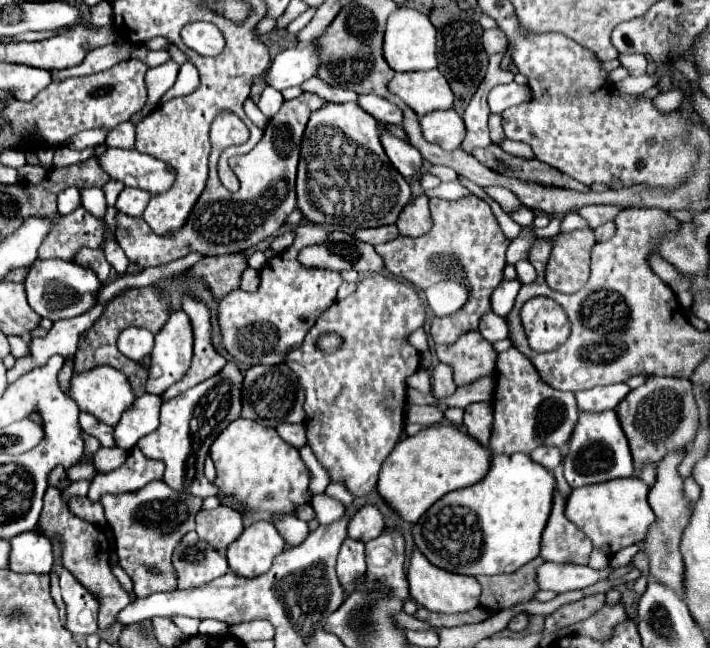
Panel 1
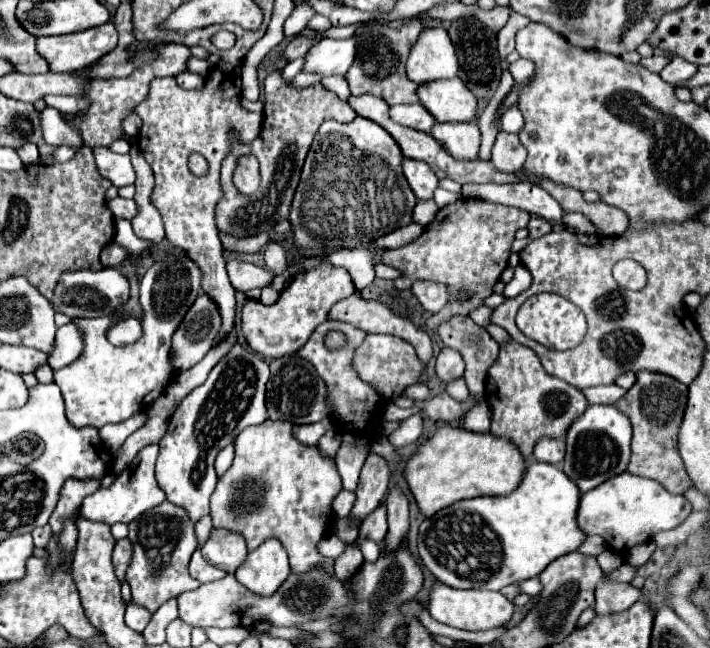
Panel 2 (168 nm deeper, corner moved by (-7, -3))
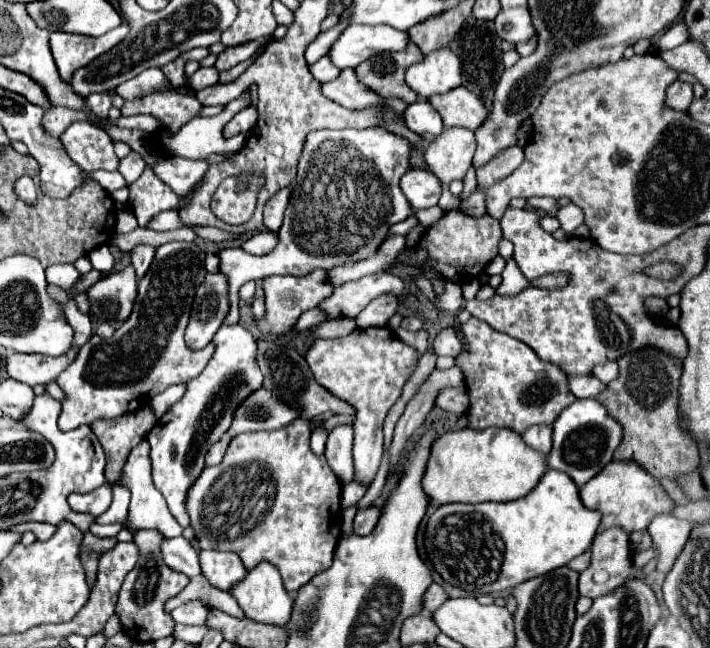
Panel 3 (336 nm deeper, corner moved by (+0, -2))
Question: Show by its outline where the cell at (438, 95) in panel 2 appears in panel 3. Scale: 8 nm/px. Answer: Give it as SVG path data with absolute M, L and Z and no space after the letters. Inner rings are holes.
M465 87L431 97L429 105L441 115L445 127L465 127L471 131L475 131L489 113L481 99Z

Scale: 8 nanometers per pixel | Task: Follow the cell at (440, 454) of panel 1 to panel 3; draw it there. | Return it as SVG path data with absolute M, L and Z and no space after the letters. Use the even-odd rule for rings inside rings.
M455 429L439 435L431 445L427 471L421 479L431 503L513 501L527 495L545 473L545 457L529 449L511 429Z

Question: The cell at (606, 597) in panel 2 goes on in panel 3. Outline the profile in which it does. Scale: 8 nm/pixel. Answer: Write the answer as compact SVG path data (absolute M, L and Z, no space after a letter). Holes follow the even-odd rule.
M611 527L603 533L599 533L593 539L591 545L591 553L593 553L593 561L589 565L589 569L585 569L579 577L579 593L591 599L597 599L605 593L611 593L613 589L625 585L625 581L631 581L635 577L635 571L631 567L631 549L629 549L629 535L619 529L619 527Z

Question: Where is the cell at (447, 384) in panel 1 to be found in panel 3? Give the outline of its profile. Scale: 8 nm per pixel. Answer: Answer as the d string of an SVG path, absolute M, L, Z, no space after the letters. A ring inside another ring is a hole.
M441 329L433 341L433 351L435 355L451 355L451 357L457 357L459 351L461 351L461 343L459 339L455 337L453 329Z

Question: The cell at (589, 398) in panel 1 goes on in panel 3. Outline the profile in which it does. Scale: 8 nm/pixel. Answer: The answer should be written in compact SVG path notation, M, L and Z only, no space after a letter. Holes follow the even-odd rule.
M585 375L585 377L569 377L569 389L577 399L587 399L587 397L597 397L597 393L601 393L607 385L601 383L597 377L593 375Z

